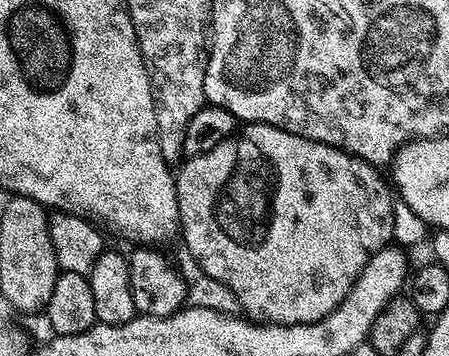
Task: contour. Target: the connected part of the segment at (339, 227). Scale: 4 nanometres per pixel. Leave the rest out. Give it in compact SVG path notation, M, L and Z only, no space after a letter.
M249 123L240 131L234 132L219 147L211 147L198 157L190 157L175 173L177 183L177 202L179 203L179 215L181 216L180 236L185 236L185 245L189 248L191 256L197 260L197 265L202 274L211 279L219 279L219 283L227 283L231 291L241 303L246 318L258 323L271 325L310 325L323 320L351 291L355 279L367 267L370 257L380 249L386 248L394 240L393 238L393 204L395 193L390 182L381 178L382 170L376 165L368 165L358 157L352 157L341 149L331 147L327 143L312 141L306 137L300 137L294 133L283 131L274 125L258 125Z

